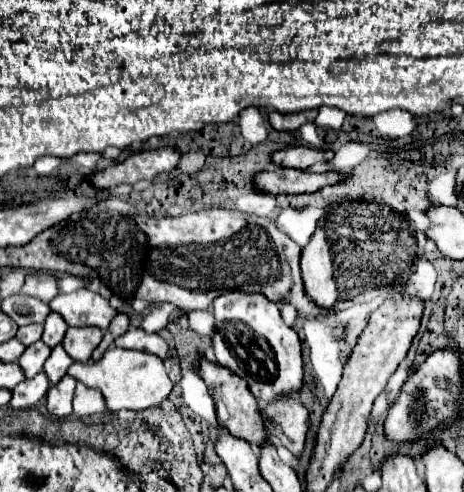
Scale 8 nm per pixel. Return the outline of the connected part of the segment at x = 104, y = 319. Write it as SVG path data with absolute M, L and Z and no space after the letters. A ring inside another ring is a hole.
M78 289L68 295L60 293L50 301L50 307L60 313L70 327L100 327L102 331L106 331L118 315L102 295L88 289Z

